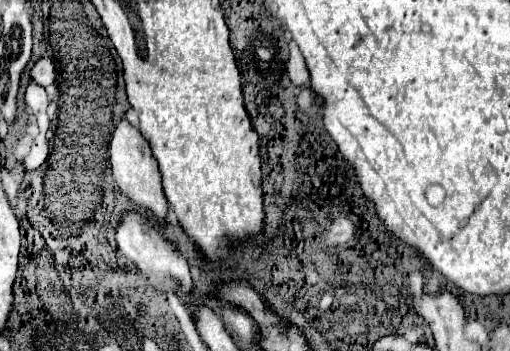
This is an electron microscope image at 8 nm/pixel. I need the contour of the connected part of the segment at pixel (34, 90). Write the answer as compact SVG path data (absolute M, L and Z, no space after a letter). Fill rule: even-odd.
M31 82L27 86L27 92L25 92L25 104L35 112L45 112L47 106L49 106L49 98L47 98L47 90L35 82Z

